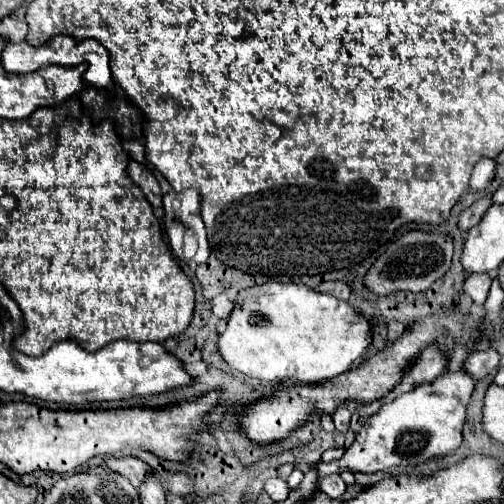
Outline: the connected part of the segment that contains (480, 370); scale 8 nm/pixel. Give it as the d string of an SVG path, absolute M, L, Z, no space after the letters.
M481 349L481 351L475 351L471 353L465 363L463 363L463 369L475 379L475 381L481 381L485 379L485 375L493 373L497 367L499 367L499 353L495 349Z

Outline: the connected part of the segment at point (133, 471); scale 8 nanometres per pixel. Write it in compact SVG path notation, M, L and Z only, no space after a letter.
M119 457L119 459L115 459L115 461L107 461L107 467L109 467L111 471L127 477L137 489L141 487L145 475L149 475L149 473L153 471L147 463L143 463L143 461L135 459L135 457Z

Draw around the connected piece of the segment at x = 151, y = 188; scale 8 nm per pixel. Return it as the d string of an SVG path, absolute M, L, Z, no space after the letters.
M131 161L131 163L129 163L129 175L131 175L131 179L143 189L147 201L149 201L153 207L163 207L163 203L161 203L161 197L163 197L161 187L159 187L157 179L155 179L143 165Z

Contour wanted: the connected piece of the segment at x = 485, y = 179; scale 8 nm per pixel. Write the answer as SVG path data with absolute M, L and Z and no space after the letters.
M481 159L471 175L471 189L473 191L485 191L487 185L493 181L495 175L495 161L491 159Z

